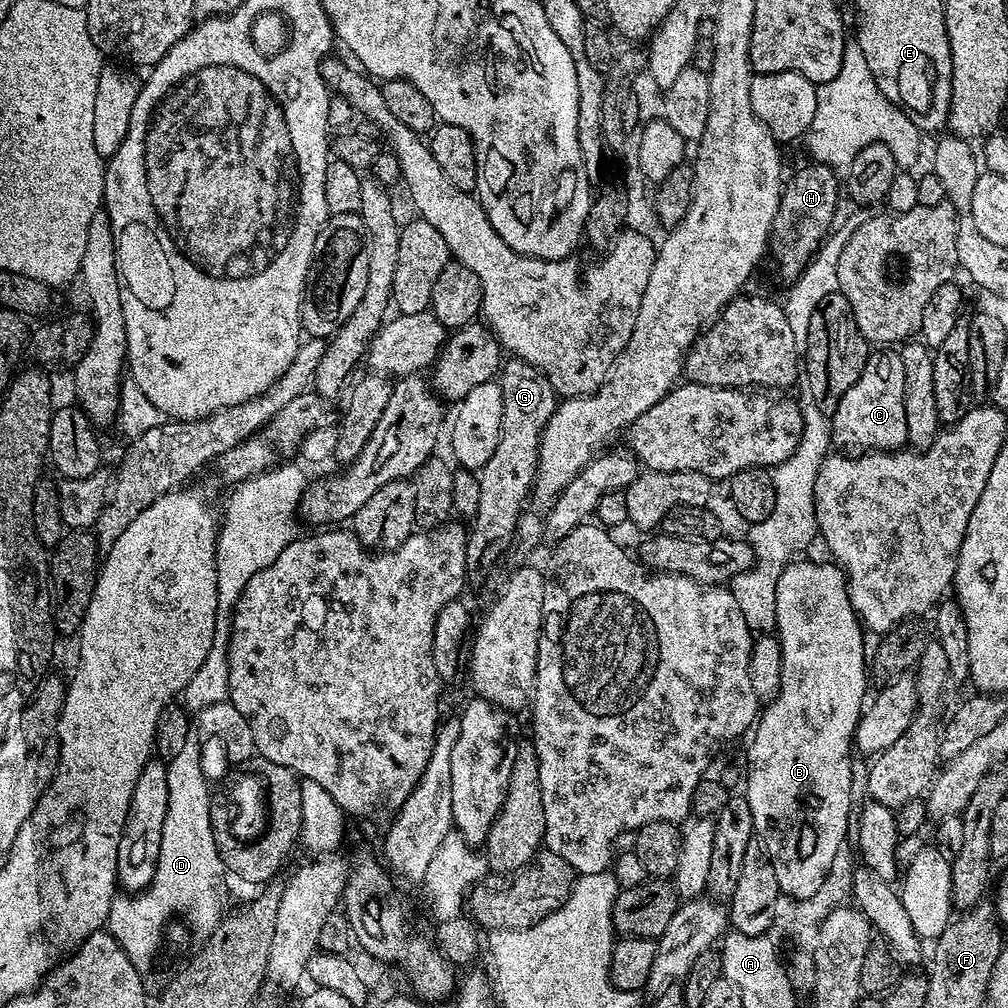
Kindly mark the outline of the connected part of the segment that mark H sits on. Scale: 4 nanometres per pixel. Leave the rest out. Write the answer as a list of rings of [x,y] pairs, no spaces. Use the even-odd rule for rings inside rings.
[[[808,162],[789,180],[787,177],[783,185],[778,214],[772,223],[770,256],[776,259],[776,272],[786,282],[799,278],[831,229],[836,203],[842,197],[842,184],[836,181],[836,176],[837,173],[825,164]]]

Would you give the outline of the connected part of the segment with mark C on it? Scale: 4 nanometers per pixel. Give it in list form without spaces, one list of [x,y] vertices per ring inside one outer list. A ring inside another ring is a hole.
[[[896,350],[869,351],[866,366],[862,366],[862,374],[858,374],[858,382],[842,394],[842,402],[838,402],[838,410],[830,418],[832,425],[832,448],[840,450],[845,444],[848,450],[900,450],[908,443],[906,438],[906,410],[902,407],[902,358]]]

